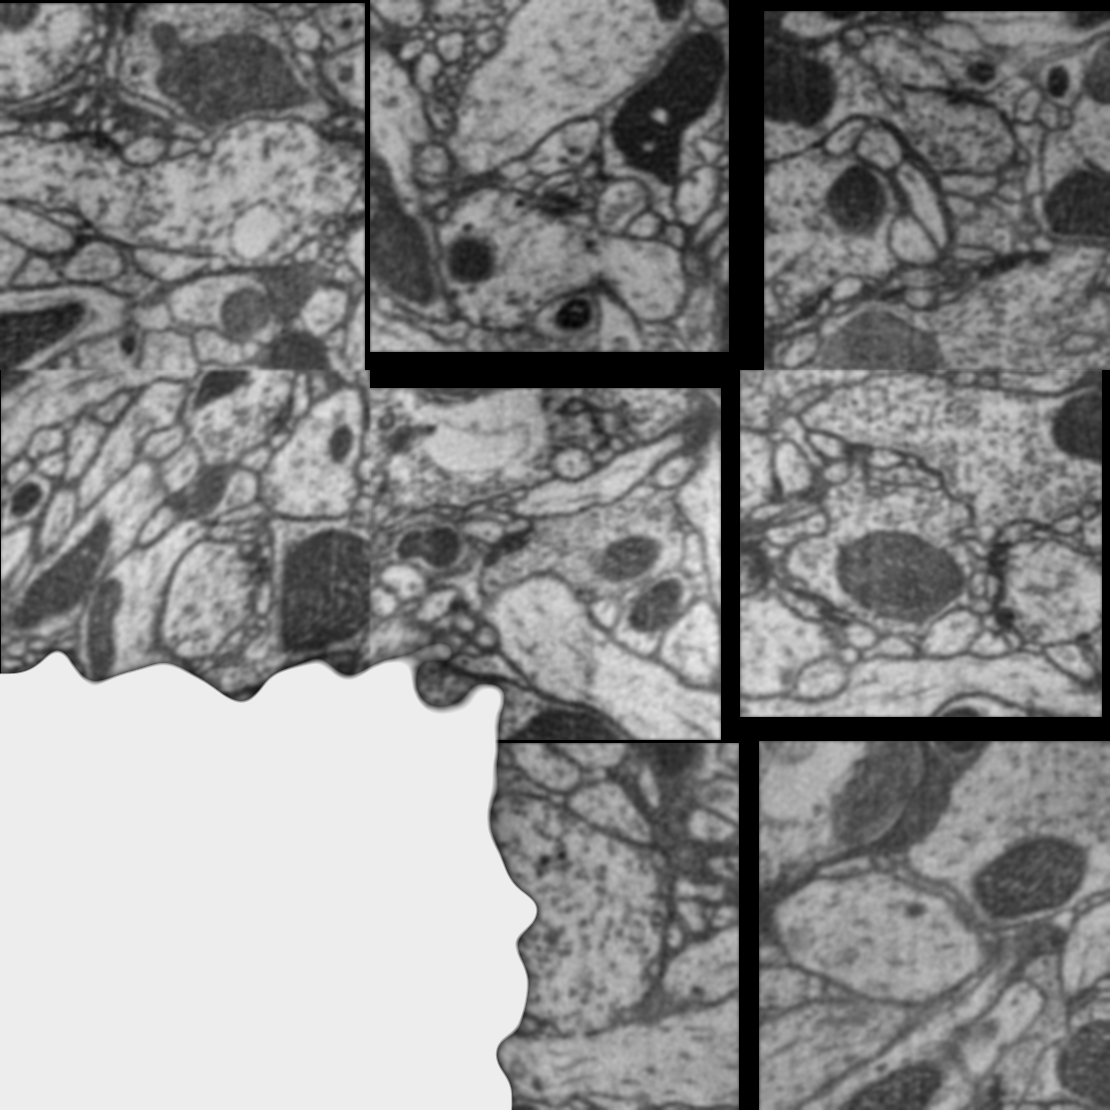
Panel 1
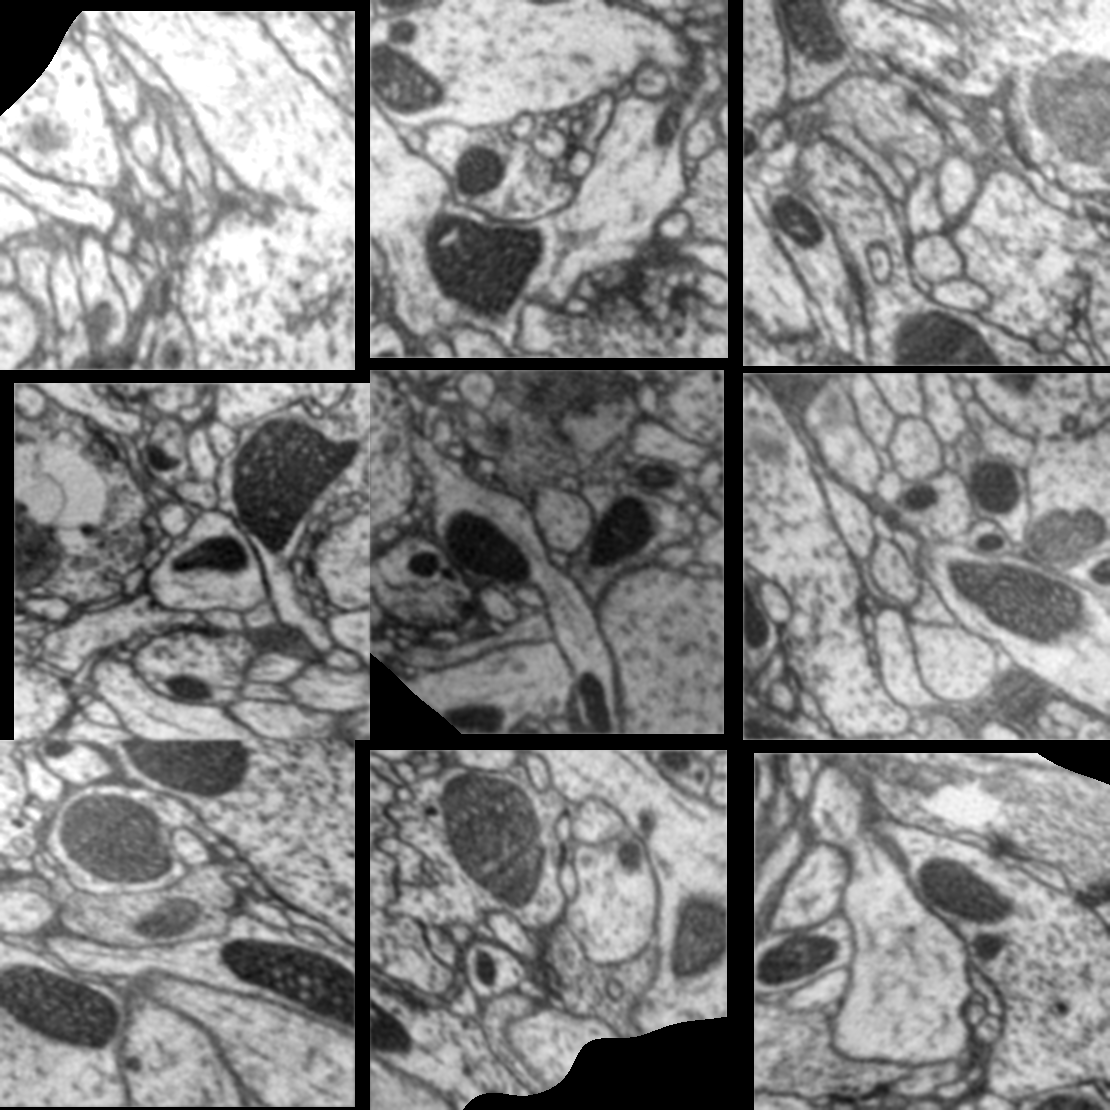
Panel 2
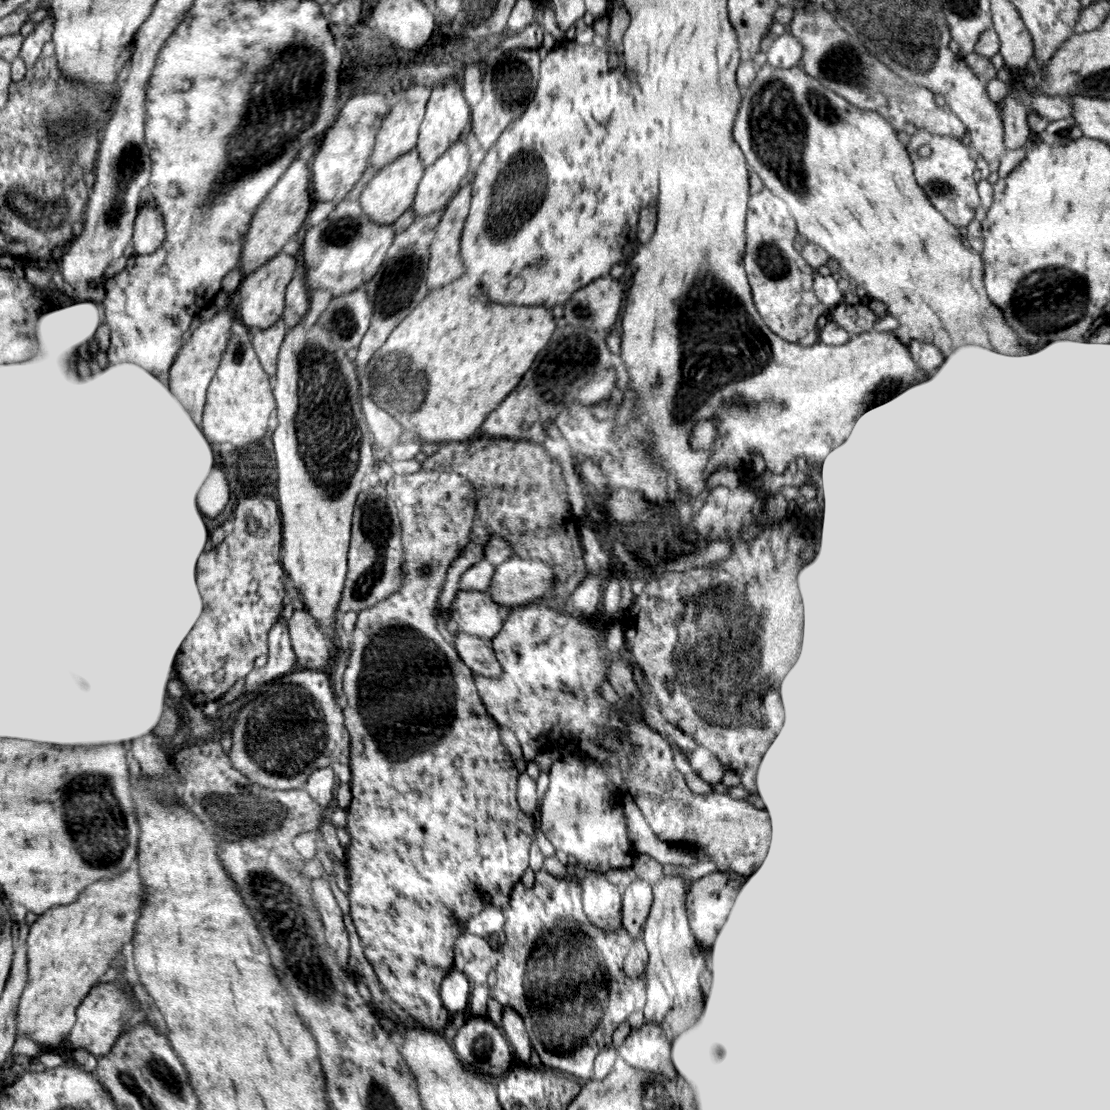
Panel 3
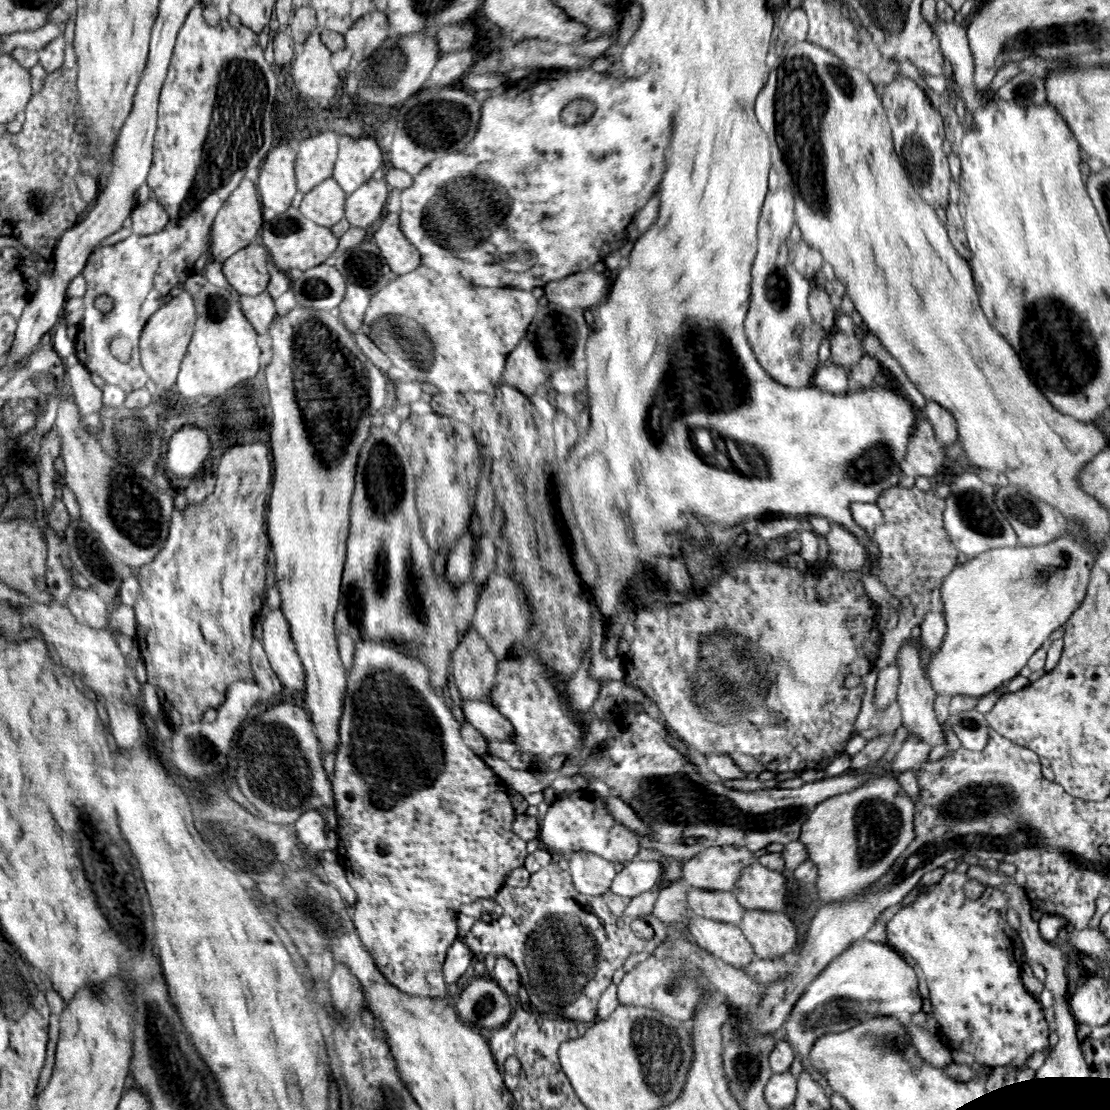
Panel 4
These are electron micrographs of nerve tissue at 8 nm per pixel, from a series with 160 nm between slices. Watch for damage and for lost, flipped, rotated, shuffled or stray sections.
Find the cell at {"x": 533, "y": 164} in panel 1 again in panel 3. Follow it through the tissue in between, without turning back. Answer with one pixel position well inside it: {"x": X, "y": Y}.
{"x": 946, "y": 177}

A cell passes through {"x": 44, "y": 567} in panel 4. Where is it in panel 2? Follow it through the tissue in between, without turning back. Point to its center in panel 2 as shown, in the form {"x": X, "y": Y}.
{"x": 564, "y": 518}

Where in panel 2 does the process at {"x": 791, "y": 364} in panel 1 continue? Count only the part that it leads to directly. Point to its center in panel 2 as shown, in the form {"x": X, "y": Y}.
{"x": 53, "y": 609}

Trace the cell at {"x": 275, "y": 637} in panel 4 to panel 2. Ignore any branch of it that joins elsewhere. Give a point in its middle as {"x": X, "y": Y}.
{"x": 74, "y": 761}

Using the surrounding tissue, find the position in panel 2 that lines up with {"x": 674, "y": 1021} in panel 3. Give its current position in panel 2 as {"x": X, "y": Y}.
{"x": 581, "y": 768}

